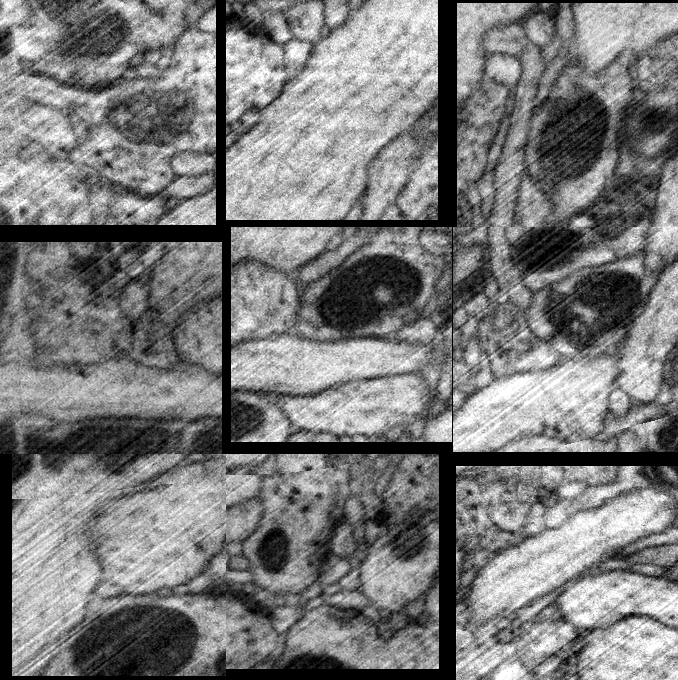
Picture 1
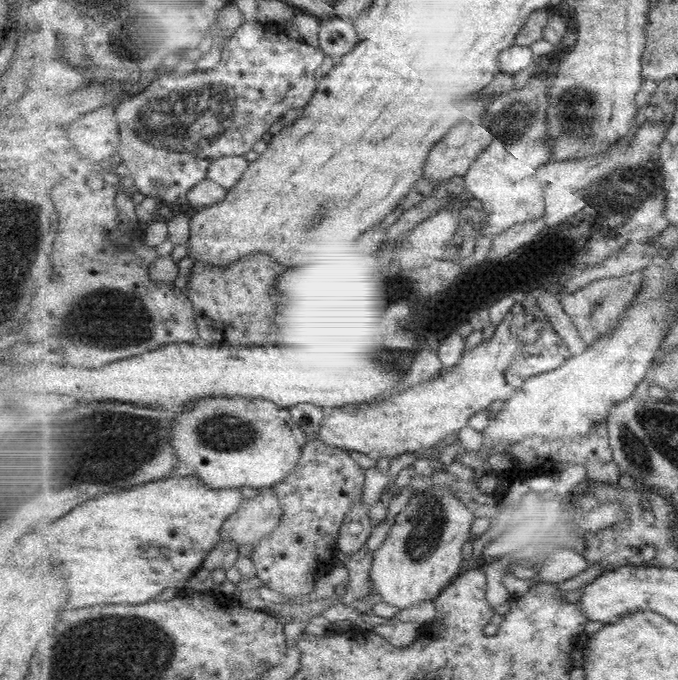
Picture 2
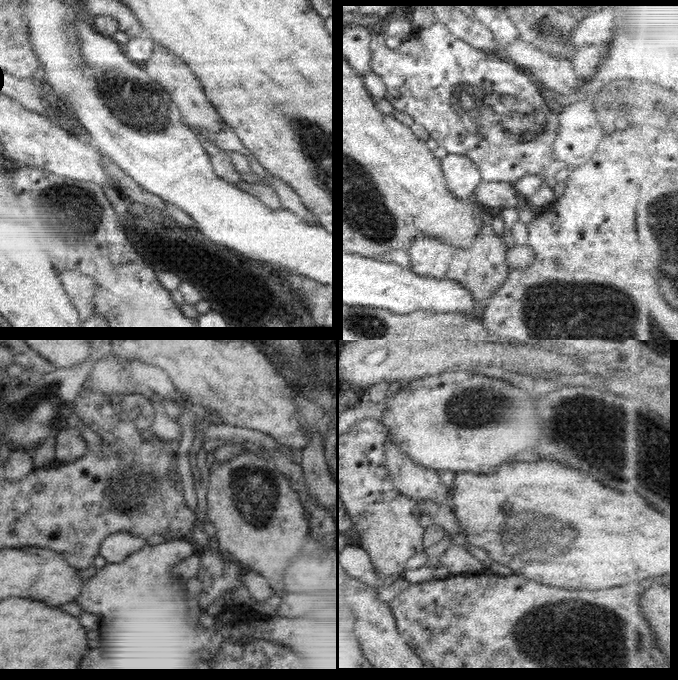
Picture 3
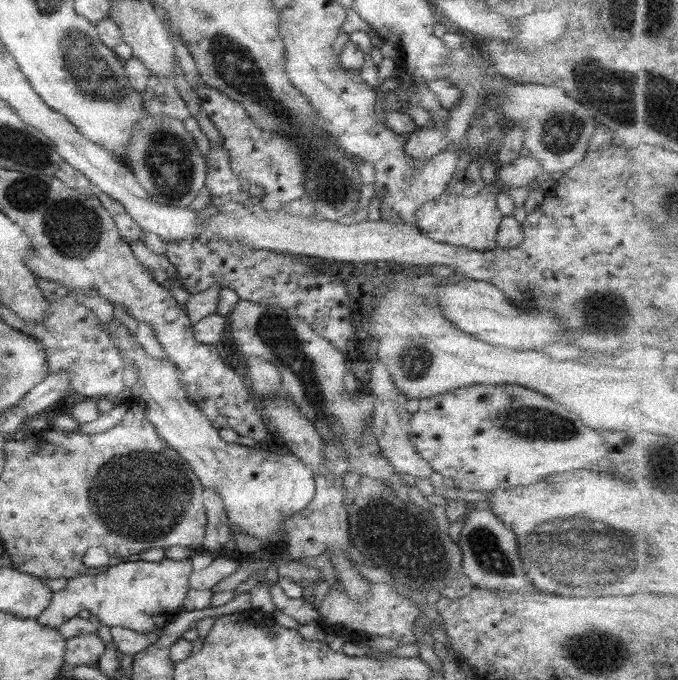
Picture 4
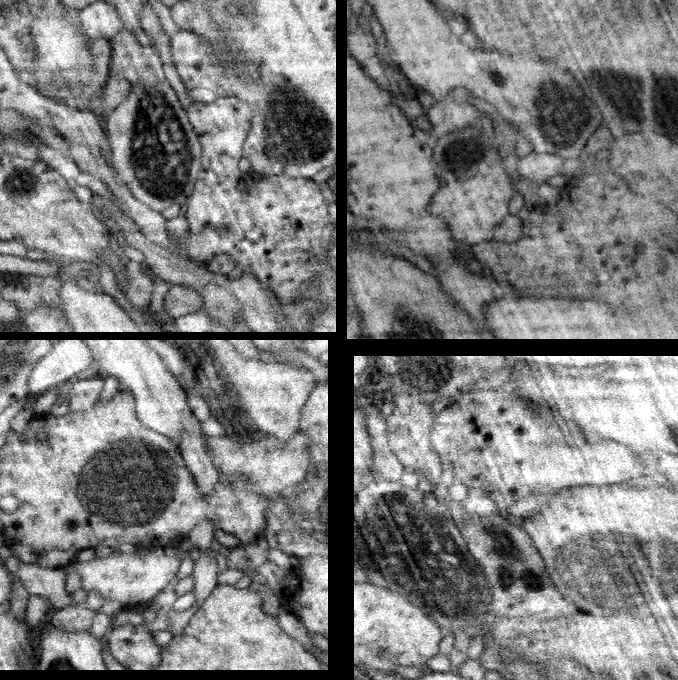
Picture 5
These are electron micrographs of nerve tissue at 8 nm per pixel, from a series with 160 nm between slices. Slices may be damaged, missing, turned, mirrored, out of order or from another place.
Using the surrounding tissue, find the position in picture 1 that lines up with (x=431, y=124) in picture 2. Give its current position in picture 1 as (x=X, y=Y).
(x=396, y=113)

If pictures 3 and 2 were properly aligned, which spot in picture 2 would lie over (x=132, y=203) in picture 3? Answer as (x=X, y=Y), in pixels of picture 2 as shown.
(x=546, y=222)

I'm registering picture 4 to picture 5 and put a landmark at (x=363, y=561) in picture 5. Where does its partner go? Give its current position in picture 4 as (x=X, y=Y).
(x=348, y=546)

